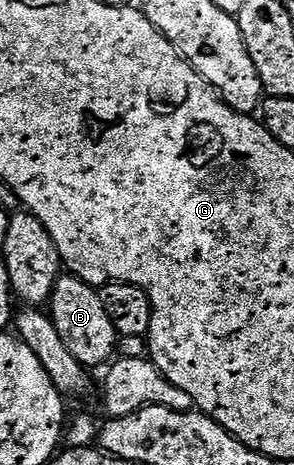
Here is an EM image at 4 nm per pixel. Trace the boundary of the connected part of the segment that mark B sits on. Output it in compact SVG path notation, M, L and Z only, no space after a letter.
M62 276L52 289L51 306L52 323L56 326L58 336L62 336L62 344L66 344L66 352L70 352L74 360L86 368L103 367L117 353L118 335L114 324L110 324L110 316L106 316L106 307L102 305L97 287L75 276Z

